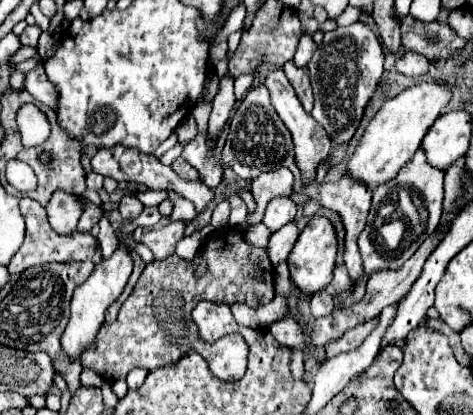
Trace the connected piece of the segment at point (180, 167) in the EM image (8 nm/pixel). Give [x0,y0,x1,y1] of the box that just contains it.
[172,158,198,180]

